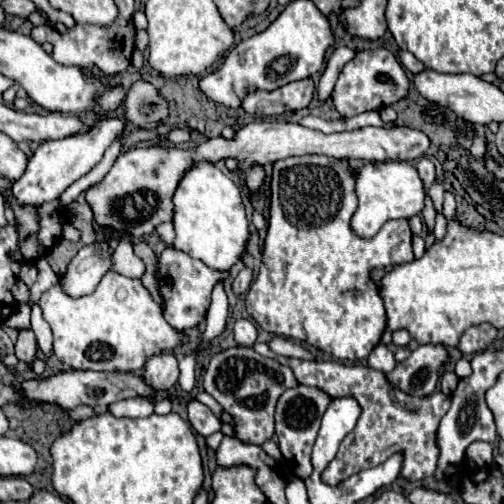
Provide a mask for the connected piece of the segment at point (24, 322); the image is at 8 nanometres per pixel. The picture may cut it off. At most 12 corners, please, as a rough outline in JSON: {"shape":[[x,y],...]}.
{"shape":[[17,304],[5,320],[9,328],[29,330],[29,304]]}

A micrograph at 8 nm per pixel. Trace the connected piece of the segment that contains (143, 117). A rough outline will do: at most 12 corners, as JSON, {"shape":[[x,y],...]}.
{"shape":[[153,84],[131,86],[125,118],[153,128],[169,114]]}

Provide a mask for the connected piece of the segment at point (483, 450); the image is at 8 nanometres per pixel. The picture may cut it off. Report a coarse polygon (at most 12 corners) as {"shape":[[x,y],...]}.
{"shape":[[487,442],[471,444],[469,458],[479,468],[493,464],[493,448]]}

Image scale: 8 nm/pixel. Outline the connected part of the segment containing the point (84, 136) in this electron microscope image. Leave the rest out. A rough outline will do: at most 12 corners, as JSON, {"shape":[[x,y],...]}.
{"shape":[[125,120],[45,140],[13,182],[29,206],[55,200],[99,164]]}

